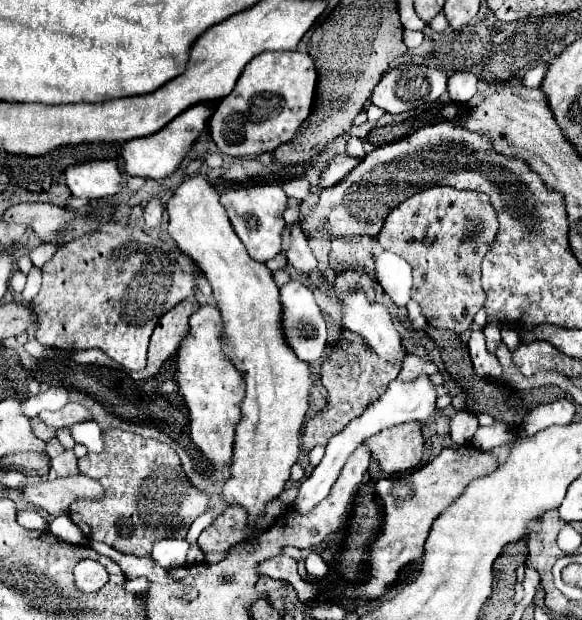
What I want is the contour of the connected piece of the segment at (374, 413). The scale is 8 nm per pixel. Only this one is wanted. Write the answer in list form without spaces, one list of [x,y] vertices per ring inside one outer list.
[[[419,376],[417,380],[411,380],[411,382],[401,382],[401,380],[393,380],[389,384],[389,388],[385,390],[385,394],[381,398],[377,398],[375,404],[367,406],[365,412],[361,416],[357,416],[353,422],[349,422],[339,434],[335,434],[329,444],[327,444],[327,452],[323,456],[323,460],[319,462],[319,466],[315,466],[315,470],[311,472],[311,476],[301,484],[299,488],[299,494],[293,502],[293,508],[299,512],[299,514],[305,514],[309,512],[311,508],[315,508],[331,490],[331,486],[335,484],[341,468],[345,466],[347,458],[351,456],[351,452],[361,446],[369,436],[385,430],[385,428],[391,428],[391,426],[397,426],[397,424],[405,424],[405,422],[411,422],[411,420],[417,420],[417,422],[427,422],[431,420],[435,414],[437,414],[437,408],[435,408],[435,400],[437,400],[437,392],[435,392],[435,386],[429,382],[429,376]]]

